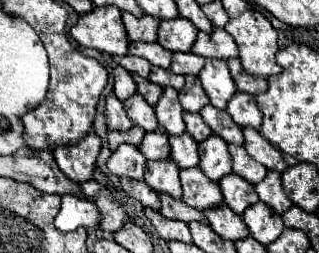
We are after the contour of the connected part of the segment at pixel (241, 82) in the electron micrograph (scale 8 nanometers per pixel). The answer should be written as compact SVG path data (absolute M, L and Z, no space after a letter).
M234 57L234 59L226 61L226 63L228 63L228 69L232 73L232 79L234 79L238 91L244 91L244 93L250 93L250 95L258 95L258 93L266 91L266 87L268 87L266 85L266 79L264 77L254 77L254 75L246 73L242 69L238 57Z

